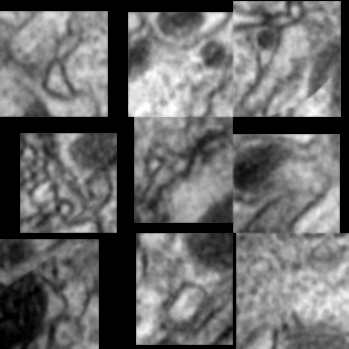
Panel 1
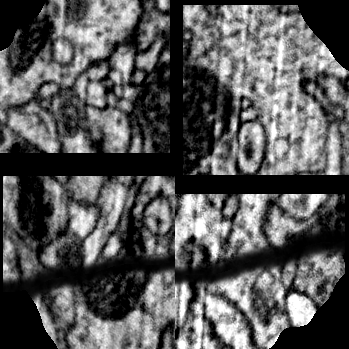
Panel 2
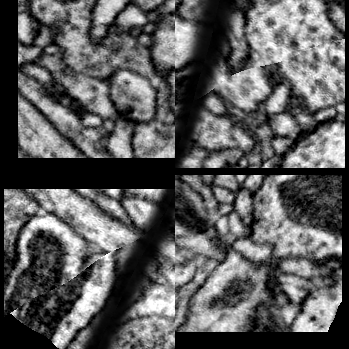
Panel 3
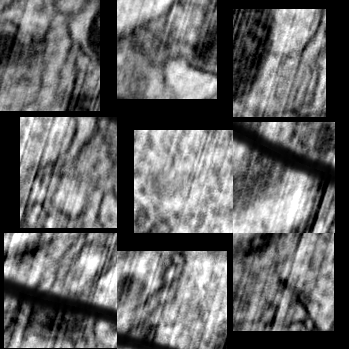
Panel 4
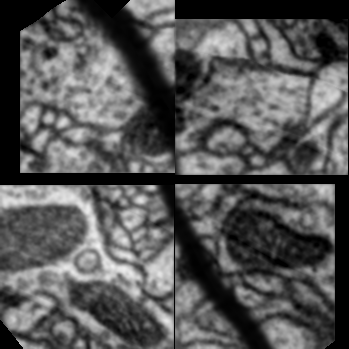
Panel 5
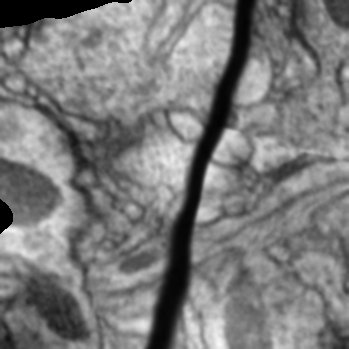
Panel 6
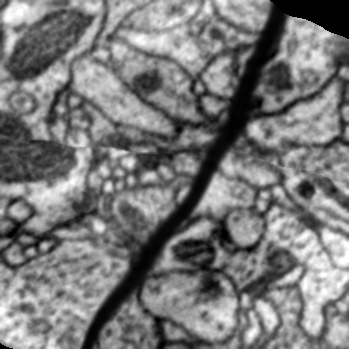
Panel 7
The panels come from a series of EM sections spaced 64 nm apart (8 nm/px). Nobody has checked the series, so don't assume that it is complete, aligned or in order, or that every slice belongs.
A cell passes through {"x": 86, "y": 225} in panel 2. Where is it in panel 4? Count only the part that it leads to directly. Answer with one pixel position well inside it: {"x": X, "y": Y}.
{"x": 37, "y": 68}

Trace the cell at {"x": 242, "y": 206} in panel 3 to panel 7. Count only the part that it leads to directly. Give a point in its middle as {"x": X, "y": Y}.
{"x": 61, "y": 109}

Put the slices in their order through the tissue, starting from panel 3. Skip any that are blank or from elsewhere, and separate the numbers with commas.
3, 6, 7, 5, 1, 4, 2

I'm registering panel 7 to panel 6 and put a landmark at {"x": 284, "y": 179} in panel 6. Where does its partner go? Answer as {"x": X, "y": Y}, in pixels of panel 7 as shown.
{"x": 301, "y": 206}

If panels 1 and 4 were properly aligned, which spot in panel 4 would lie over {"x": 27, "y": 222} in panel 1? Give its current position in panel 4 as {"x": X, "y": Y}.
{"x": 8, "y": 255}

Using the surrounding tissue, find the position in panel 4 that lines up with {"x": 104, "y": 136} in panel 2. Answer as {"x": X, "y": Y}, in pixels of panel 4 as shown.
{"x": 17, "y": 268}

